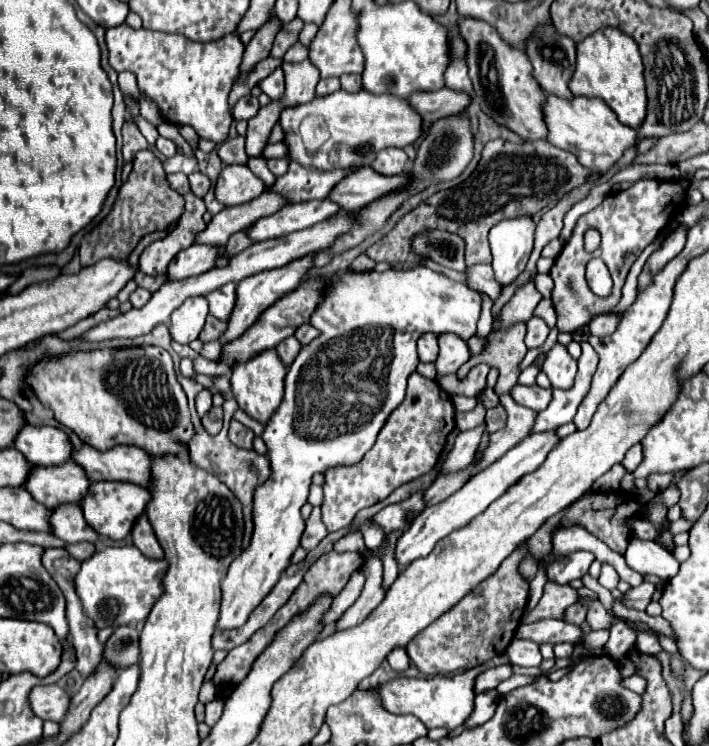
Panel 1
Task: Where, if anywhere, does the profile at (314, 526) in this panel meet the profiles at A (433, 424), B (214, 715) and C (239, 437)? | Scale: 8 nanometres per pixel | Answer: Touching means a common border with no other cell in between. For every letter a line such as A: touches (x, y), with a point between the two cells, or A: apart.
A: touches (322, 521)
B: apart
C: apart

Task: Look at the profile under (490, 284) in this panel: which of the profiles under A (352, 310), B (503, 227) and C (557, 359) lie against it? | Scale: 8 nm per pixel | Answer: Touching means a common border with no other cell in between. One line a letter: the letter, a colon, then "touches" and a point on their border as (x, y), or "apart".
A: touches (473, 289)
B: touches (495, 276)
C: apart

